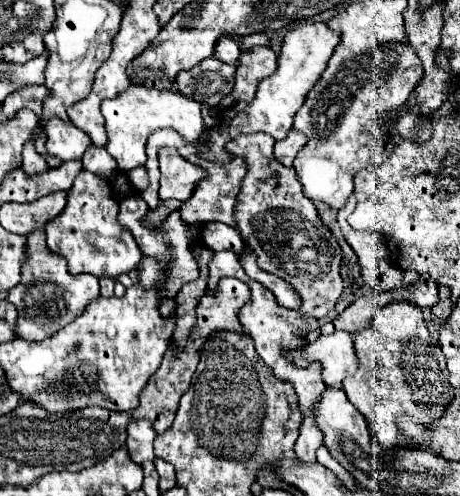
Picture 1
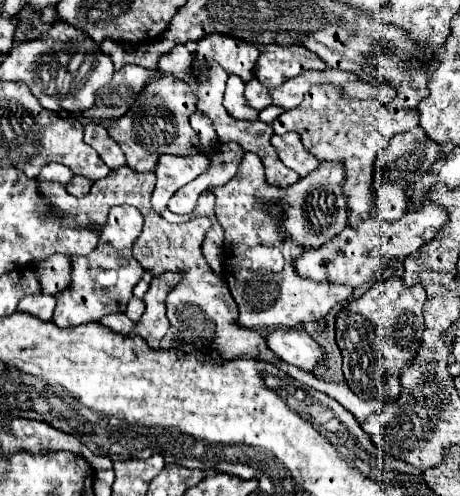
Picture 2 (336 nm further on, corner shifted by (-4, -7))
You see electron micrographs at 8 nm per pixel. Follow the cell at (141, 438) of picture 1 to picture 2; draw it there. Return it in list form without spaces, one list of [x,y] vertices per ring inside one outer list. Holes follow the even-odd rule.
[[[181,270],[177,272],[165,272],[161,276],[155,276],[149,284],[149,290],[143,298],[145,312],[135,322],[135,328],[129,332],[129,336],[141,336],[149,348],[159,348],[161,338],[169,332],[169,320],[165,316],[165,298],[181,282]]]

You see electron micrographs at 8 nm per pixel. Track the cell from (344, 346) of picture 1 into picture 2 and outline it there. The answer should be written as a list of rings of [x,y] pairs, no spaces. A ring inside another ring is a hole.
[[[275,330],[267,336],[267,346],[287,364],[297,366],[307,374],[315,374],[321,366],[325,366],[323,348],[307,334],[297,330]]]

